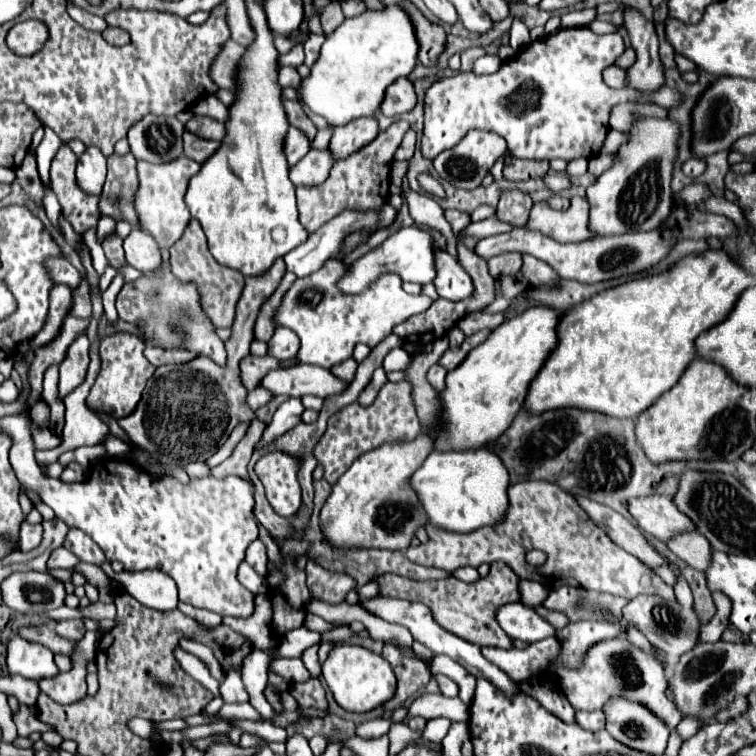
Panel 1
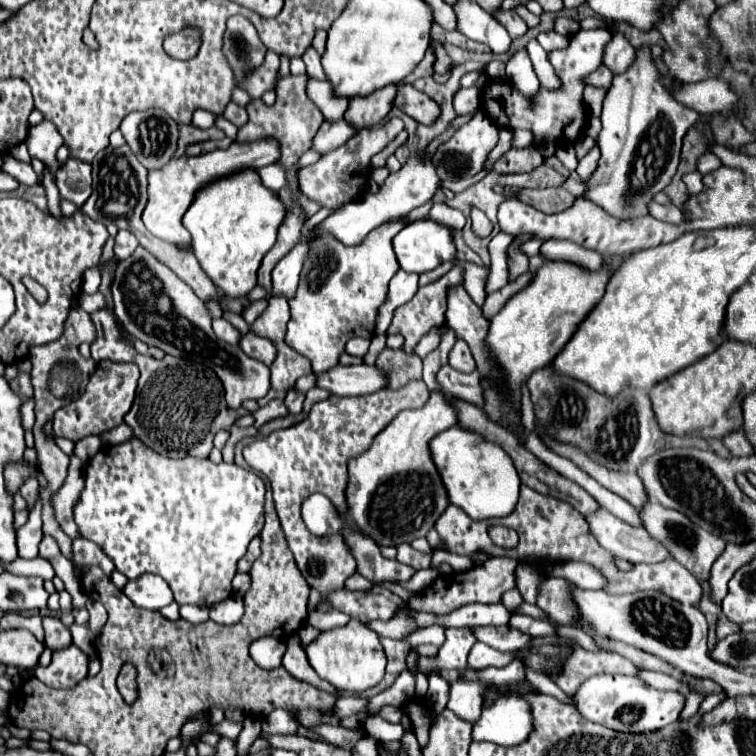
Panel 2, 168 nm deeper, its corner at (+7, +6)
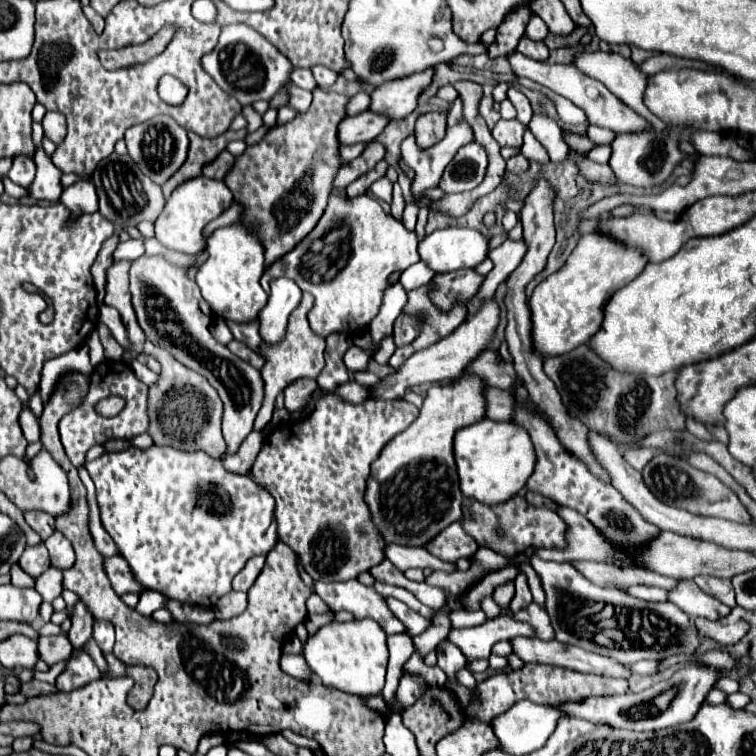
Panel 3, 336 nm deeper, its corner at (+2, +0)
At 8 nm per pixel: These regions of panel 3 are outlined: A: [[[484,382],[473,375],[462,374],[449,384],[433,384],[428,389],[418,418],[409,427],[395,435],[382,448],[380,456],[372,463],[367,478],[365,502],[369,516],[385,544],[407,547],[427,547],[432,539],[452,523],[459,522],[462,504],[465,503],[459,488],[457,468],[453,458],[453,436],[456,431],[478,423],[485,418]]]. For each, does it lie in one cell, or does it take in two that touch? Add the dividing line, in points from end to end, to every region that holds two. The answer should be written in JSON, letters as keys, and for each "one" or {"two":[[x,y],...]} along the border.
{"A":"one"}

